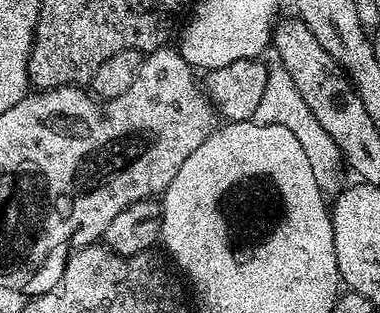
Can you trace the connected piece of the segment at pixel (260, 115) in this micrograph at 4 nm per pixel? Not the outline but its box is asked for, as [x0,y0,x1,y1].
[252,63,342,195]

